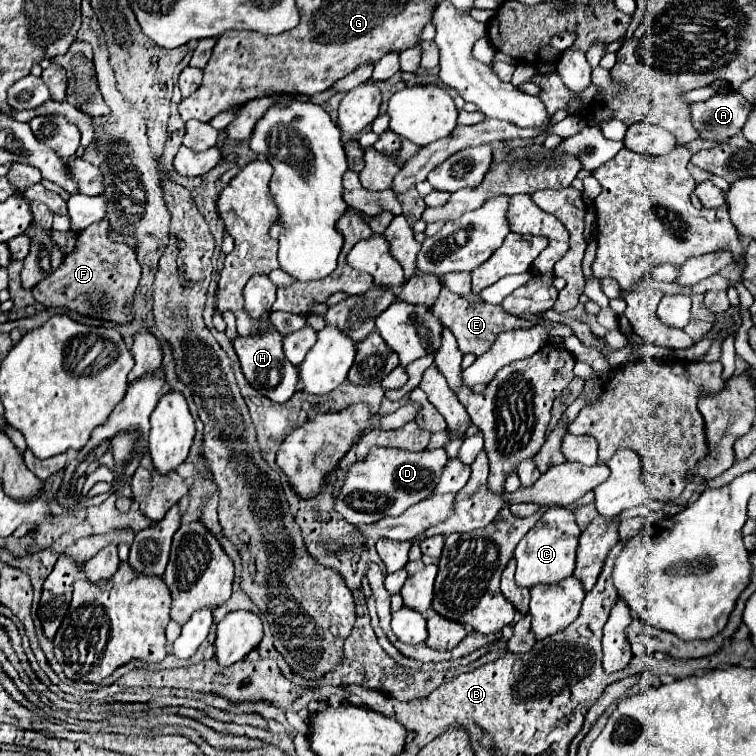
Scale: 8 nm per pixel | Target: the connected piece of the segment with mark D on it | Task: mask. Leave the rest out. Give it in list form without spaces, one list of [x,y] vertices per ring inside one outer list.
[[[373,446],[365,460],[355,462],[347,468],[345,482],[335,498],[335,510],[349,524],[375,524],[375,520],[387,516],[399,516],[409,506],[431,496],[433,488],[439,482],[441,468],[447,462],[445,448],[409,452],[403,448],[383,448]]]

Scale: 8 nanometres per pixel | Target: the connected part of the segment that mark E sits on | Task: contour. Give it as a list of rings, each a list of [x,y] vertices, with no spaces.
[[[445,286],[433,306],[433,312],[435,316],[439,316],[439,320],[451,328],[451,332],[455,334],[457,338],[457,344],[459,344],[459,350],[463,354],[475,354],[475,356],[483,356],[495,342],[497,334],[499,332],[505,332],[505,330],[515,330],[515,328],[531,328],[535,326],[535,322],[531,320],[525,320],[525,318],[519,318],[519,316],[511,316],[507,312],[503,312],[499,306],[493,306],[493,304],[487,304],[487,302],[481,302],[481,300],[471,300],[467,296],[455,296],[453,292],[449,292]]]

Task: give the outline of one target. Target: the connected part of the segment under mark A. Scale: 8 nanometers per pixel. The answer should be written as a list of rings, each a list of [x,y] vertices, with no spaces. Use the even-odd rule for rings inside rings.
[[[721,92],[713,94],[709,100],[693,102],[689,110],[691,124],[703,140],[727,142],[731,136],[743,132],[753,106],[737,92]]]

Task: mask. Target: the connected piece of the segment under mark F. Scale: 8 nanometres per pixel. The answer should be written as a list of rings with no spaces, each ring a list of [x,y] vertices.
[[[97,220],[79,232],[75,252],[65,256],[61,266],[33,288],[33,296],[47,308],[65,306],[69,310],[77,310],[79,314],[125,324],[133,320],[129,304],[139,284],[139,276],[141,266],[137,262],[135,250],[127,248],[123,242],[111,240],[109,222]]]

